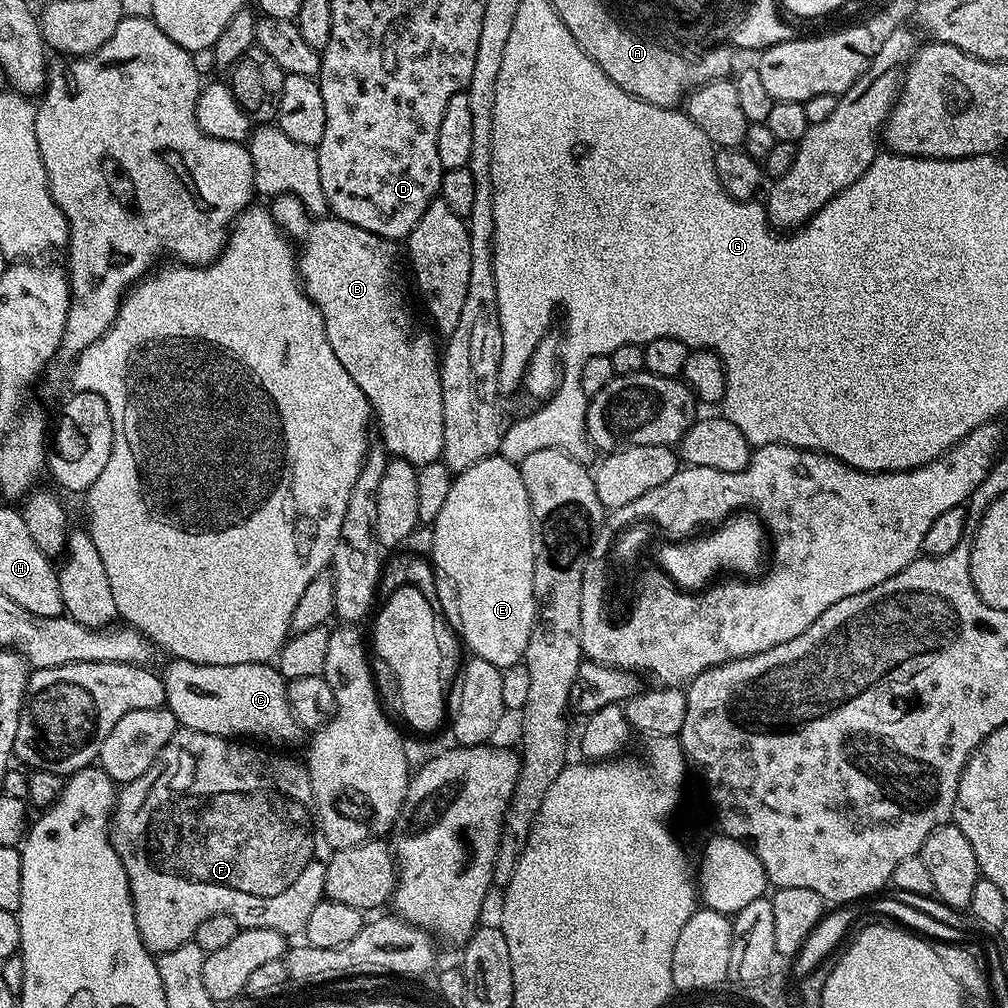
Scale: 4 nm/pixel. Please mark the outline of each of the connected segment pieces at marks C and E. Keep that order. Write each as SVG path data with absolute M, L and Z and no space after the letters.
M175 658L167 662L169 663L168 669L163 669L162 672L166 707L174 714L179 727L202 730L202 734L214 734L215 736L251 738L256 742L273 740L276 744L292 744L302 735L300 724L294 718L288 701L288 685L284 677L280 675L280 671L271 663L210 666Z
M497 454L482 458L482 462L474 462L474 466L465 472L455 473L450 494L431 530L434 534L431 563L440 560L440 564L444 564L444 572L460 584L460 612L464 612L464 631L467 632L463 643L472 651L469 653L501 670L521 663L532 627L536 624L536 599L532 515L519 467Z

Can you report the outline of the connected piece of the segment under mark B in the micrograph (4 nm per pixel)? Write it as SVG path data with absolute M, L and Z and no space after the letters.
M291 194L275 197L270 211L289 241L304 244L298 256L300 283L322 314L338 362L366 394L371 415L380 423L384 451L417 466L429 463L428 407L440 402L436 389L441 357L437 337L416 325L400 293L397 245L345 220L313 219L299 197Z

